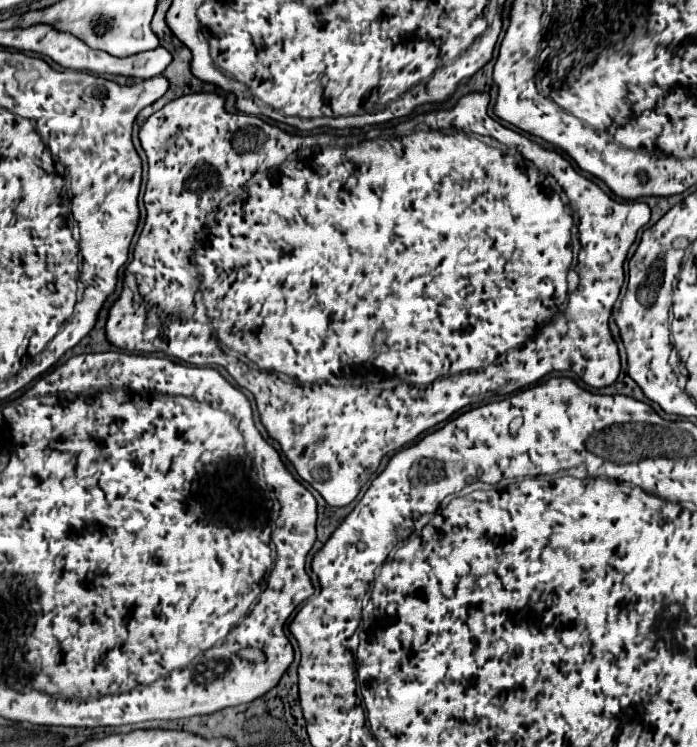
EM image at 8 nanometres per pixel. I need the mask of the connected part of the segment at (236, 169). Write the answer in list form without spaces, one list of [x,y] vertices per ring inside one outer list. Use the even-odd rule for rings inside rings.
[[[478,91],[468,93],[468,95],[460,97],[458,103],[446,111],[438,109],[438,111],[430,111],[430,113],[412,117],[410,123],[426,125],[424,129],[414,127],[414,131],[408,131],[408,123],[402,123],[402,125],[398,125],[398,131],[394,131],[394,135],[384,135],[384,137],[378,137],[372,141],[362,141],[358,145],[350,145],[350,147],[320,147],[320,145],[312,147],[310,139],[282,131],[282,129],[266,123],[260,117],[230,115],[226,111],[226,97],[222,97],[218,93],[194,93],[194,95],[182,95],[174,101],[170,101],[160,111],[152,113],[144,121],[144,125],[140,127],[140,133],[138,133],[142,149],[148,157],[148,167],[150,167],[146,193],[144,193],[146,225],[138,237],[138,243],[134,247],[134,259],[126,267],[126,273],[132,273],[136,277],[140,297],[144,299],[146,305],[134,303],[132,297],[116,299],[108,311],[106,339],[114,347],[124,349],[124,351],[164,353],[164,355],[176,357],[176,359],[192,363],[192,365],[222,365],[222,367],[226,367],[228,375],[240,387],[246,387],[254,395],[258,415],[260,415],[262,425],[268,431],[268,437],[272,437],[274,441],[280,443],[284,455],[294,465],[296,473],[304,481],[308,481],[324,497],[324,501],[328,505],[334,505],[334,507],[348,505],[356,499],[362,485],[378,469],[384,455],[388,455],[390,451],[398,451],[404,445],[412,443],[420,433],[450,419],[450,415],[472,405],[484,393],[492,393],[496,397],[508,397],[528,385],[542,381],[550,373],[564,373],[564,371],[576,373],[586,385],[596,387],[596,389],[612,385],[620,373],[620,355],[618,355],[616,343],[610,337],[608,319],[610,319],[612,305],[618,299],[620,287],[624,283],[622,265],[626,261],[630,245],[636,239],[636,233],[650,221],[650,207],[640,201],[610,199],[596,183],[592,183],[584,175],[576,173],[574,167],[558,151],[544,149],[538,143],[530,141],[528,137],[520,135],[518,131],[512,131],[512,129],[500,125],[498,121],[494,121],[492,117],[488,117],[488,113],[486,113],[488,101],[490,101],[490,95],[486,95],[486,93],[478,93]],[[448,127],[454,127],[460,131],[444,131]],[[486,135],[490,135],[492,139],[498,139],[498,143],[502,143],[502,147],[488,145],[482,139]],[[546,175],[552,175],[558,181],[558,185],[568,195],[568,203],[570,203],[572,211],[580,215],[580,223],[578,223],[580,237],[578,239],[580,239],[582,247],[580,247],[578,265],[576,265],[576,271],[580,275],[580,287],[568,297],[568,305],[562,311],[562,315],[556,315],[556,313],[560,311],[560,305],[564,303],[564,299],[568,295],[566,277],[568,277],[570,263],[572,263],[570,229],[574,225],[574,217],[572,217],[572,213],[568,213],[566,203],[562,201],[560,193],[554,191],[554,187],[550,185]],[[192,247],[194,247],[192,259],[194,259],[198,271],[194,267],[194,263],[190,263]],[[199,284],[202,303],[206,307],[206,317],[212,323],[214,337],[224,347],[248,357],[260,370],[254,368],[250,371],[250,363],[242,363],[240,359],[226,355],[214,341],[210,327],[196,325],[192,315],[194,313],[194,297],[199,289]],[[148,307],[156,307],[160,311],[160,323],[168,321],[168,327],[164,327],[164,329],[160,329],[158,325],[148,327],[146,325],[146,309]],[[275,373],[286,375],[288,381],[280,381]]]

